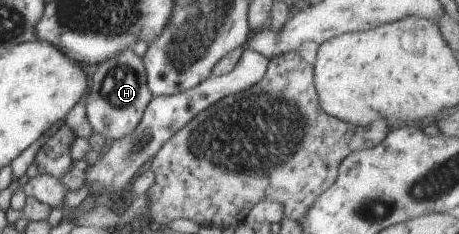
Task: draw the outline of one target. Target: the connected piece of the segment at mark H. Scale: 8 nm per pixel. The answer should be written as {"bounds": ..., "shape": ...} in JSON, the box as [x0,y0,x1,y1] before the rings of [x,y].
{"bounds":[84,48,154,143],"shape":[[[131,48],[124,49],[97,66],[90,84],[90,92],[84,98],[85,111],[93,132],[98,132],[106,142],[111,143],[124,139],[135,131],[145,108],[153,99],[154,96],[147,85],[143,60]]]}

